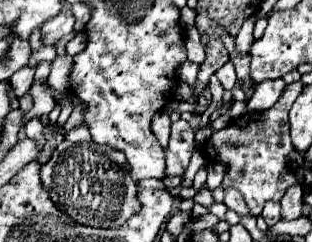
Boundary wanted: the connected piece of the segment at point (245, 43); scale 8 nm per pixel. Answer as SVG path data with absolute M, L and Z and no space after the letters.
M247 19L247 21L243 23L239 35L235 37L235 51L241 53L241 55L247 55L249 49L251 49L251 43L255 41L255 39L253 39L253 23L255 23L255 21L249 21L249 19Z

